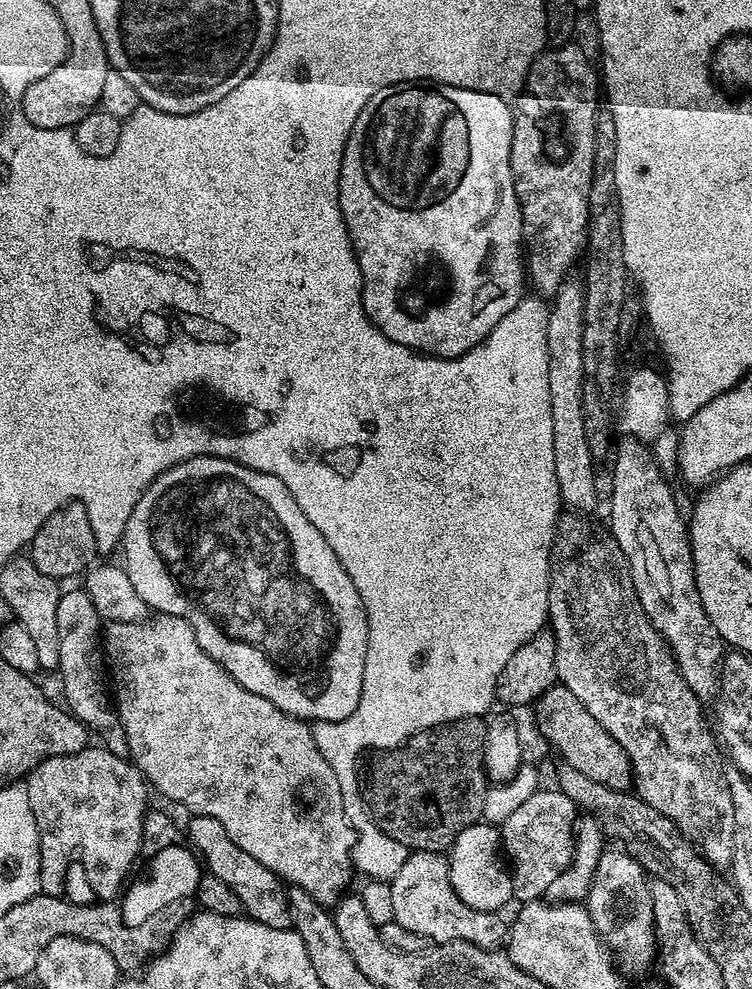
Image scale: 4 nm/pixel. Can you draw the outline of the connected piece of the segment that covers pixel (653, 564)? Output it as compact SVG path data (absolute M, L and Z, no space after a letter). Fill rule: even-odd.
M617 443L614 448L612 497L608 500L608 520L612 523L610 535L628 564L636 601L671 650L682 678L694 695L715 697L726 645L718 630L714 630L714 622L710 622L698 594L688 525L685 517L680 517L676 496L668 485L669 477L656 464L649 445L626 443Z

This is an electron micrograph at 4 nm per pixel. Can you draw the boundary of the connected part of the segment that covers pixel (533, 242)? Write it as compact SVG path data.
M569 42L559 46L549 47L536 57L528 76L524 80L522 91L515 97L512 109L512 141L510 142L510 166L514 178L514 190L520 203L520 217L524 223L523 247L526 249L526 276L532 284L541 292L541 297L552 298L564 281L569 279L572 267L581 259L588 242L588 199L590 198L590 186L592 185L592 173L596 171L596 96L598 100L598 72L588 61L588 56L580 48L575 48L575 43Z

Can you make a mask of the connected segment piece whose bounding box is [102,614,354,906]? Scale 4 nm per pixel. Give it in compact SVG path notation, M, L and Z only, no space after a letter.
M156 614L143 622L108 624L102 632L102 652L106 657L107 671L108 668L112 671L110 688L114 693L114 707L117 716L120 717L120 726L126 730L128 756L131 763L135 764L136 769L143 774L145 781L155 791L157 788L166 799L173 800L176 804L181 804L188 811L188 814L205 816L206 818L218 818L218 822L222 822L224 828L230 829L232 841L242 850L246 850L246 854L250 854L250 858L262 862L262 866L266 866L271 872L275 872L281 881L306 890L306 894L314 897L319 904L325 906L335 905L336 901L340 899L342 893L347 889L344 887L351 882L352 876L354 877L354 865L350 859L352 854L350 836L342 834L338 830L336 830L336 834L332 834L332 830L326 830L328 832L326 838L322 838L322 834L320 834L320 842L316 844L316 834L310 834L310 832L316 832L314 830L316 824L310 824L312 828L308 830L308 834L304 838L306 822L300 824L300 818L296 818L296 810L282 810L282 812L278 810L278 782L280 782L280 774L328 774L328 771L330 771L330 766L324 760L323 754L316 748L311 727L303 720L295 720L294 717L287 716L282 710L278 710L272 702L266 702L266 698L258 698L258 694L250 694L250 690L246 690L241 684L234 682L232 675L218 662L214 662L214 658L210 658L210 654L206 654L198 646L192 627L177 616Z

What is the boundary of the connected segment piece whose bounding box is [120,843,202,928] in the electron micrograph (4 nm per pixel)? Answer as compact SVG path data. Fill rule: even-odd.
M181 843L164 847L147 864L146 876L143 879L134 878L123 891L120 900L123 922L127 928L145 927L146 922L158 912L180 900L191 899L202 875L199 857L193 849Z

